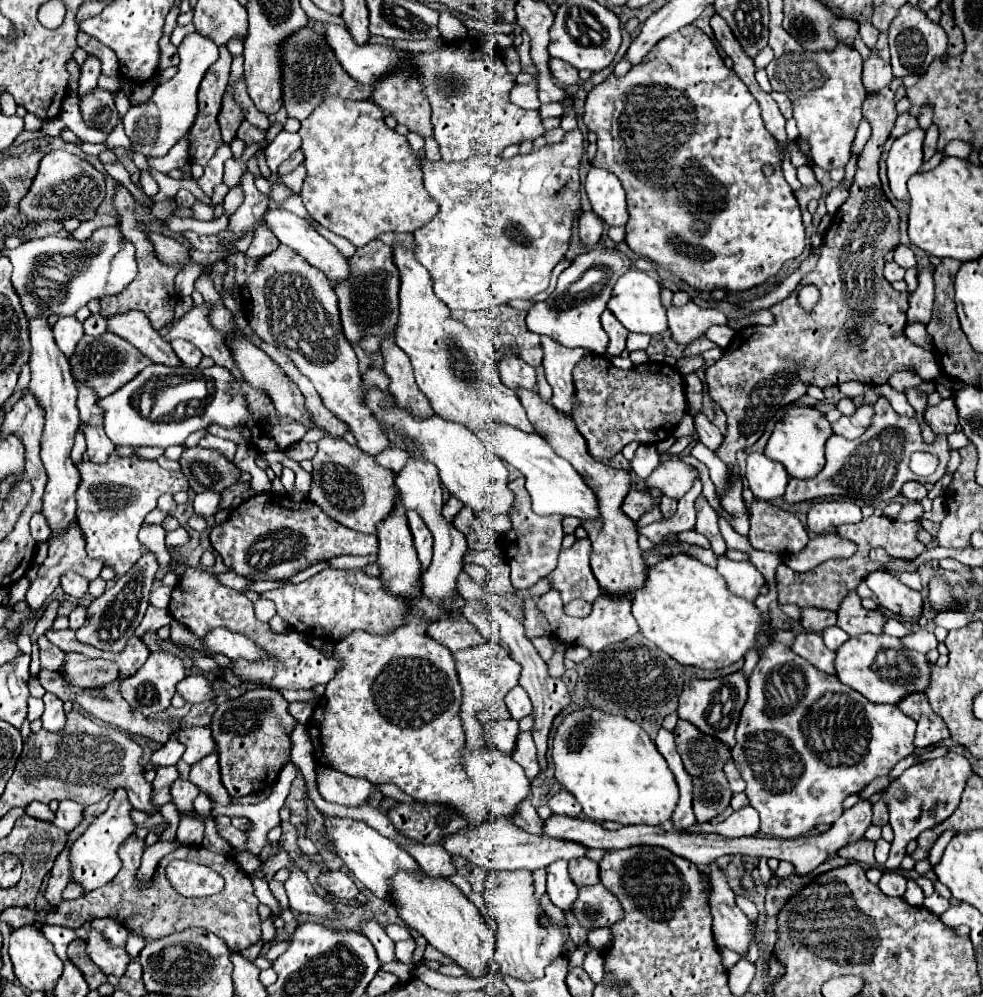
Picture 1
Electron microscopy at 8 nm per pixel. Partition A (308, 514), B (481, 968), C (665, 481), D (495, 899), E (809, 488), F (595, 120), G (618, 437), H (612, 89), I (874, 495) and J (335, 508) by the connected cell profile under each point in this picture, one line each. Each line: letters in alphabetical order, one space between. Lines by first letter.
A
B
C
D
E I
F H
G
J

